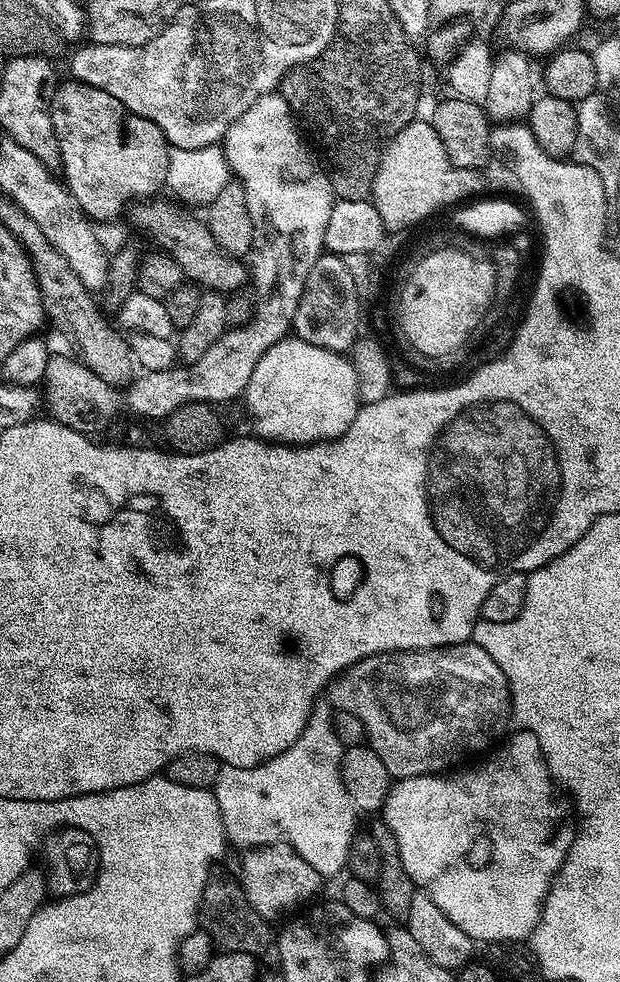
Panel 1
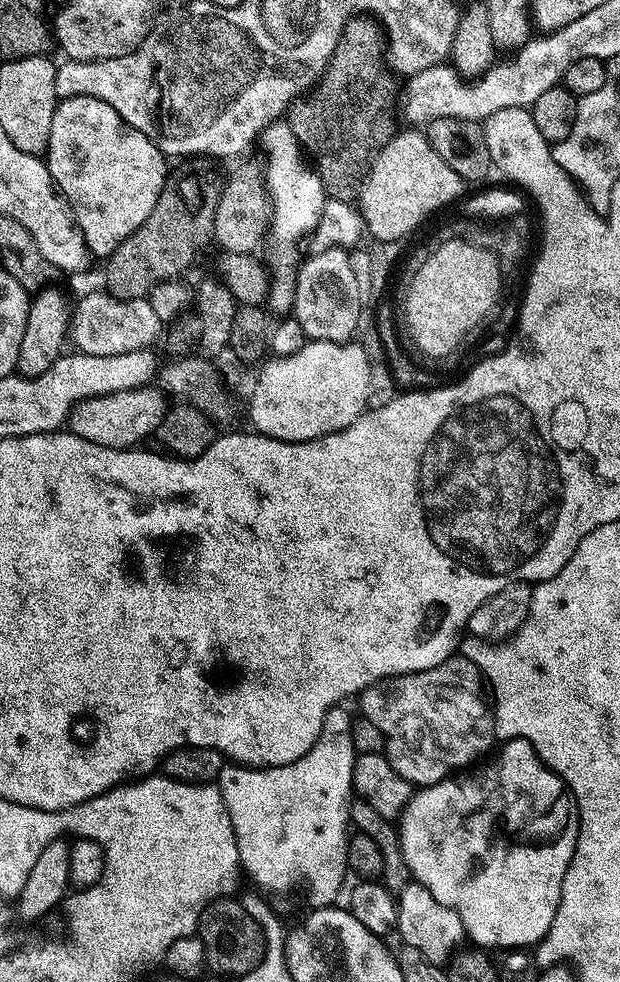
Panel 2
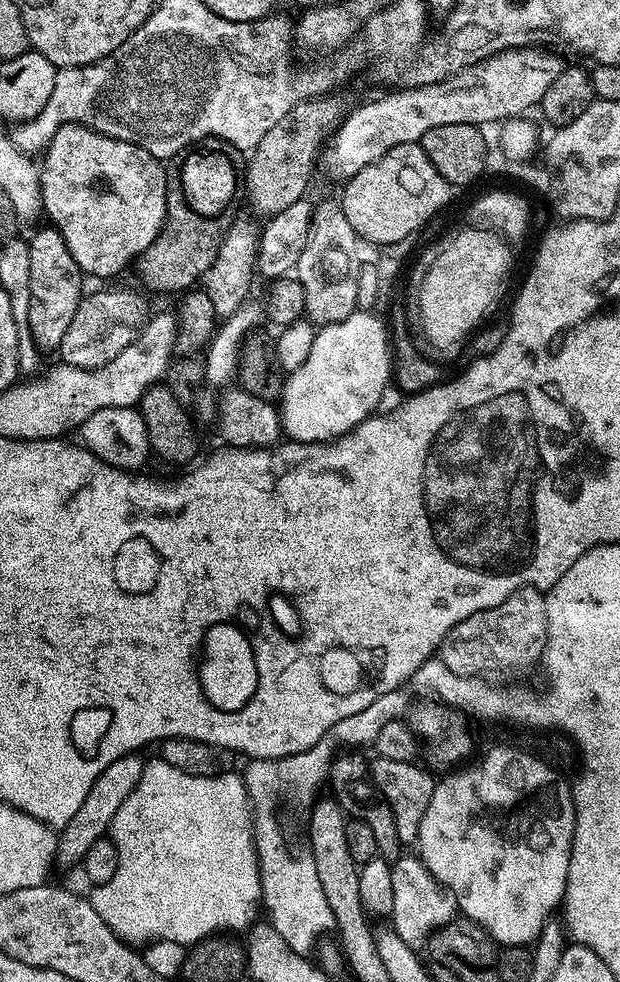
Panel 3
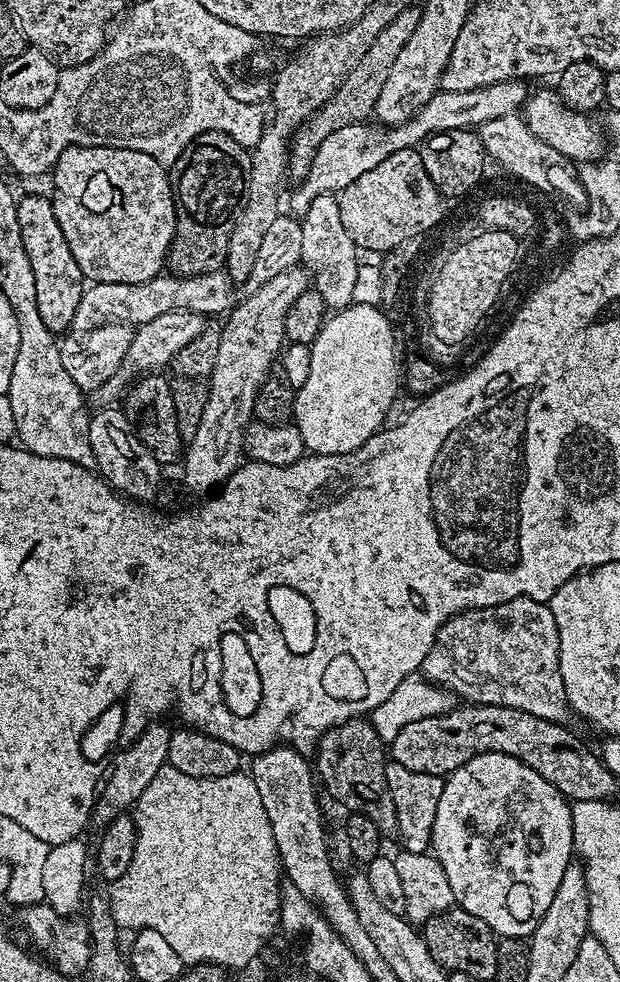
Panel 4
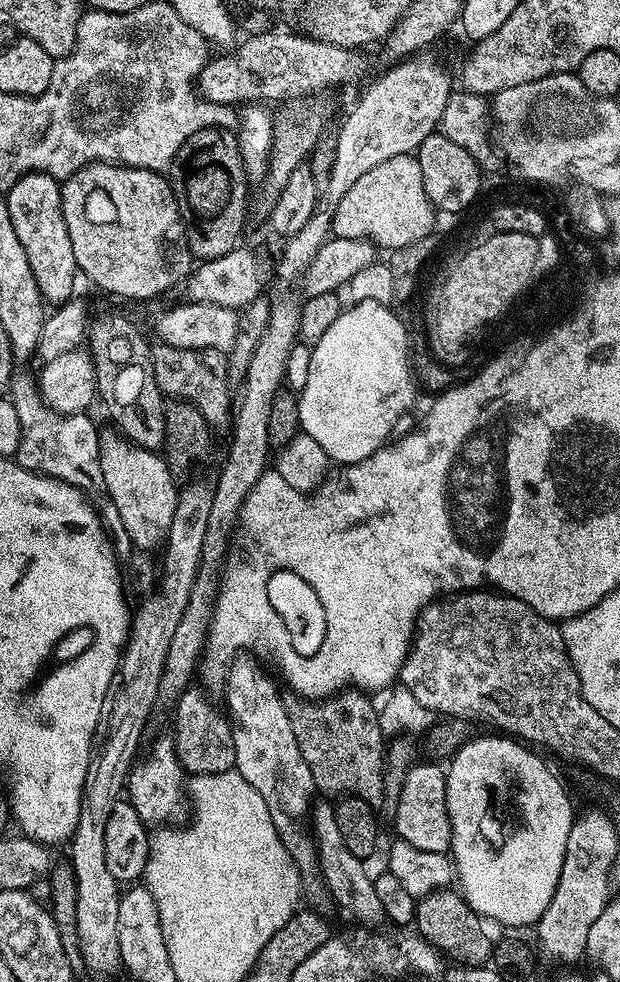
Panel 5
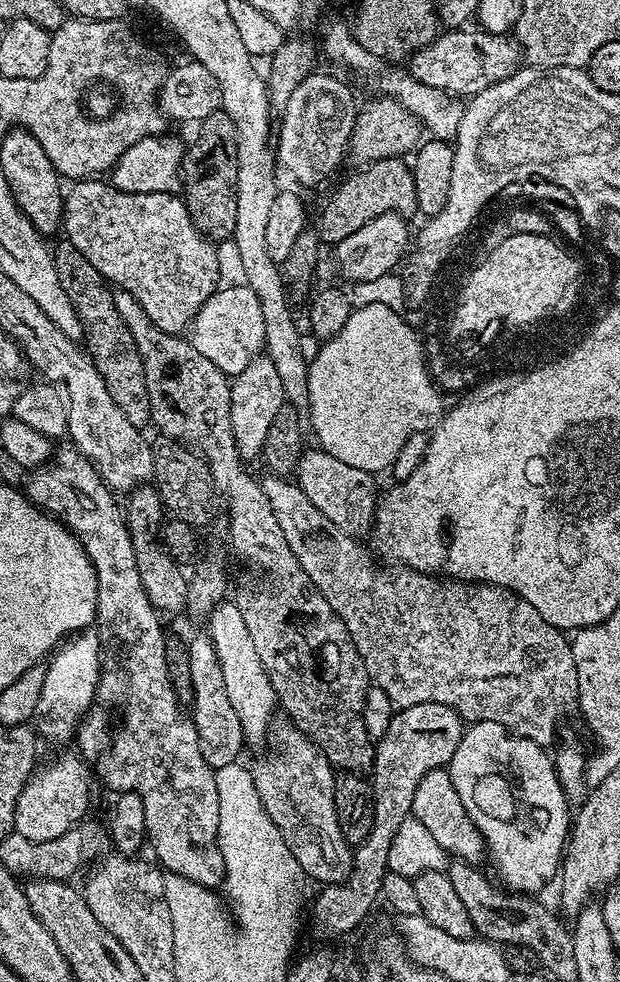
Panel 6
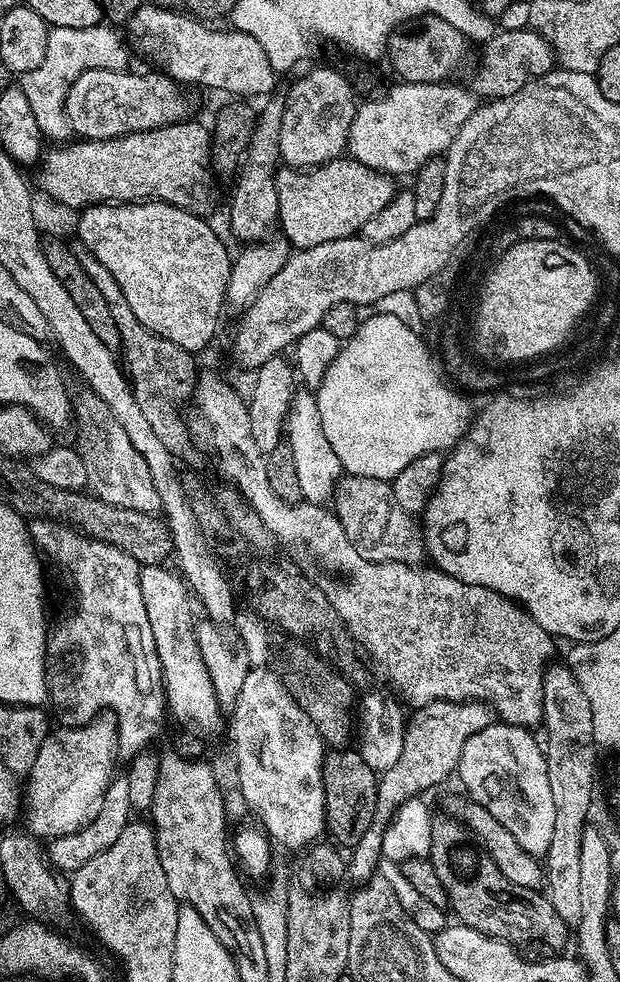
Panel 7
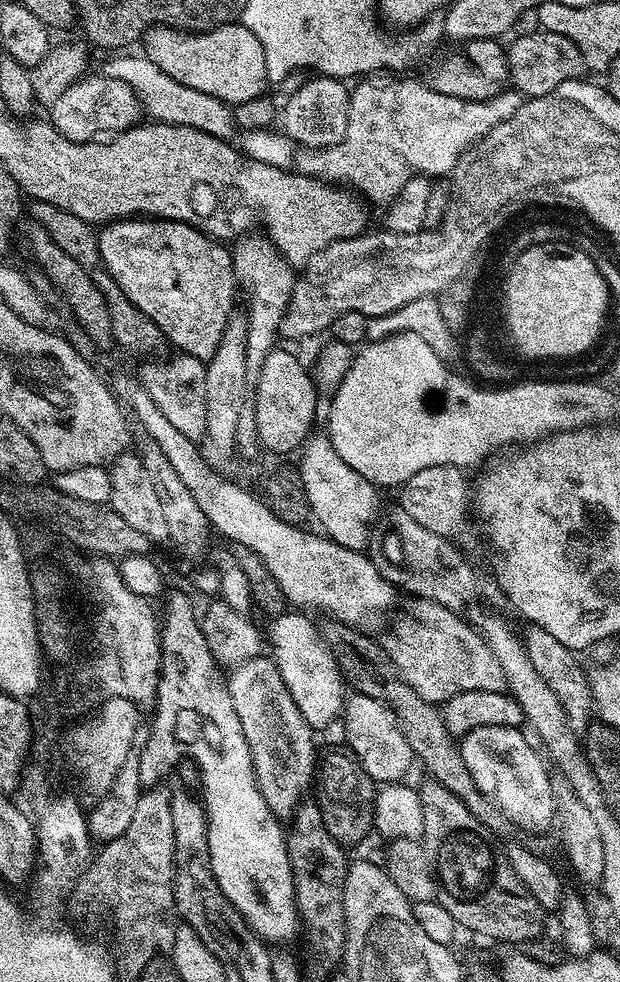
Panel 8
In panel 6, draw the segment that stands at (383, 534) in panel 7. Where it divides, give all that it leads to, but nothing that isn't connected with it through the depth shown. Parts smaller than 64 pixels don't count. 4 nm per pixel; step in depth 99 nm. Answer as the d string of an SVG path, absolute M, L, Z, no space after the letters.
M321 448L307 449L299 460L296 483L310 502L325 514L348 536L356 538L371 529L375 519L378 492L374 486L375 477L358 467L348 466Z

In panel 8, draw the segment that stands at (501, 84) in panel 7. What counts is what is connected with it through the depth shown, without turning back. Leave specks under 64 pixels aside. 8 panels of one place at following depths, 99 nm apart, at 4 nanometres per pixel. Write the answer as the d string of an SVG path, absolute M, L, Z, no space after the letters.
M543 30L527 31L516 36L517 40L506 48L508 58L508 79L511 87L519 92L521 97L551 96L568 80L574 80L585 75L584 59L570 42L570 38L562 38L562 34L554 34Z

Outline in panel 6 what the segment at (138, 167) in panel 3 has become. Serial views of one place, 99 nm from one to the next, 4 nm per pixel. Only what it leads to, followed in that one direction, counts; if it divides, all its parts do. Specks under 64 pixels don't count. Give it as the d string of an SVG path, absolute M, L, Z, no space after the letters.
M85 178L73 183L72 189L67 189L62 217L63 235L74 242L86 258L90 258L94 270L98 270L109 285L121 292L134 294L134 298L138 298L138 306L146 310L146 318L150 318L158 330L183 333L221 283L217 245L200 234L179 195L123 192L111 182L104 181L103 184L102 181L100 178Z

